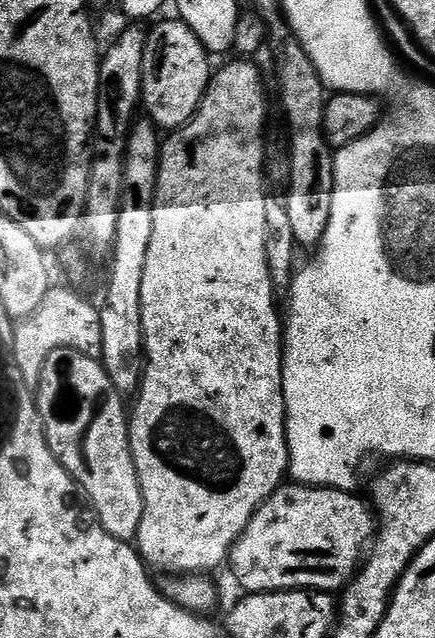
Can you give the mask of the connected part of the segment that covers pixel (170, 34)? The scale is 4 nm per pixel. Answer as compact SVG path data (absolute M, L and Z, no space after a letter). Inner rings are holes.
M179 18L164 20L148 32L140 90L143 111L148 111L147 119L157 129L179 130L191 122L214 75L213 65L208 65L208 60L210 54L202 42L198 42L194 30Z

